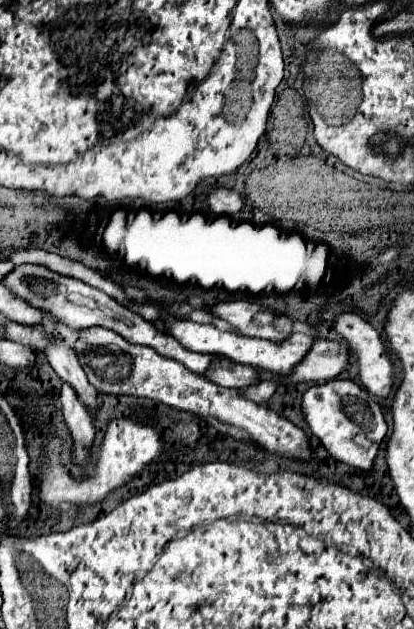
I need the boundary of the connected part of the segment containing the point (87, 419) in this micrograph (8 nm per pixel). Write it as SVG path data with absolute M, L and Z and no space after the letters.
M62 383L60 401L62 401L64 421L66 421L72 437L74 437L74 455L76 455L78 463L84 463L88 449L94 441L94 433L96 433L94 419L92 419L88 407L78 399L72 385Z

